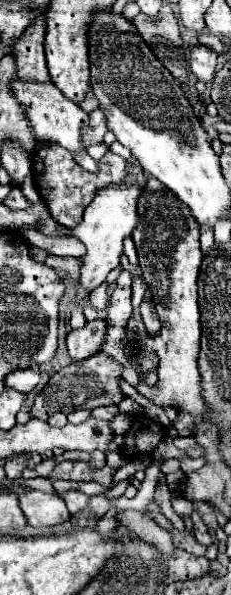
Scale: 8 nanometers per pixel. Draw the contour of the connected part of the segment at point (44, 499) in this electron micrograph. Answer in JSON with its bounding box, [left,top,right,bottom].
[20,490,70,526]

